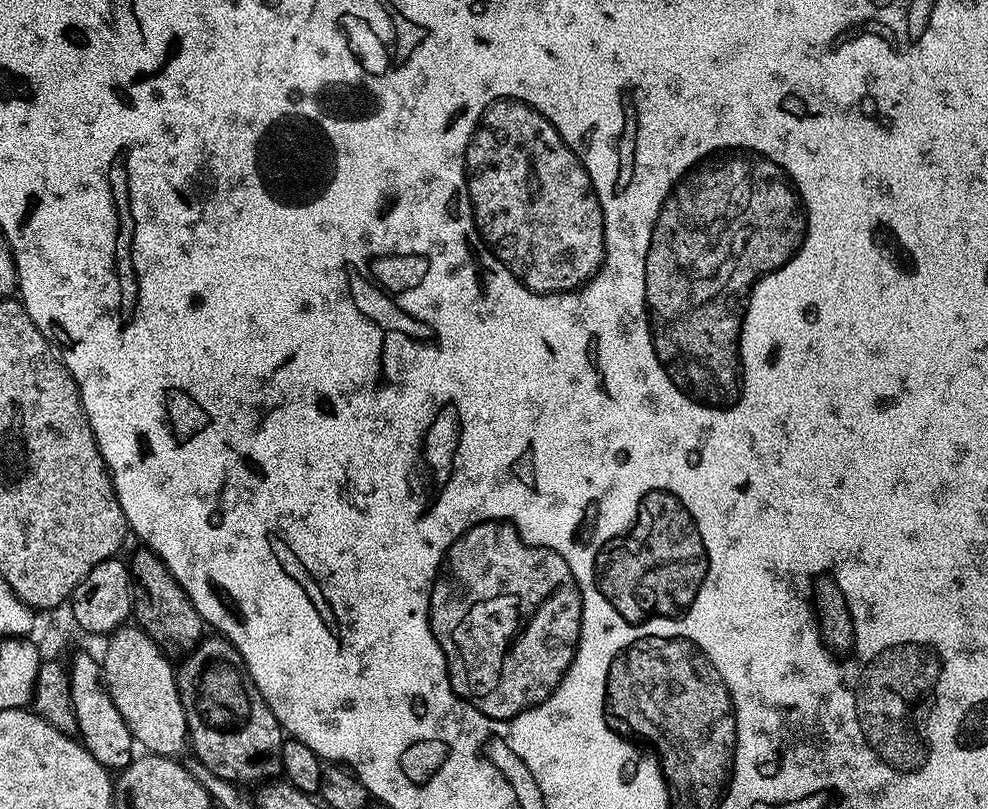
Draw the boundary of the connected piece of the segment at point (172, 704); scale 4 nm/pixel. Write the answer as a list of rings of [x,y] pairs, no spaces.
[[[121,626],[111,633],[109,640],[112,641],[109,642],[104,656],[102,655],[102,671],[104,682],[108,685],[108,693],[114,702],[114,706],[118,706],[118,714],[122,714],[126,726],[132,732],[133,741],[139,747],[140,744],[144,747],[141,749],[147,750],[153,756],[179,757],[185,751],[189,738],[188,723],[186,722],[184,707],[180,701],[180,686],[177,673],[174,671],[174,664],[172,668],[171,662],[168,661],[171,659],[166,655],[164,649],[159,648],[144,633],[143,628],[139,626],[128,627]]]

